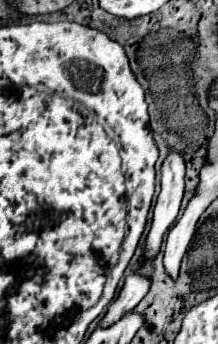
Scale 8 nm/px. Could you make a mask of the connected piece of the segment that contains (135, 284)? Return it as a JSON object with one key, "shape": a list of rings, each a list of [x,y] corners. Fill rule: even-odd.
{"shape":[[[131,273],[125,279],[125,285],[123,285],[119,297],[115,299],[115,303],[111,303],[111,307],[107,309],[105,317],[101,319],[99,327],[111,327],[119,319],[123,319],[127,313],[131,313],[137,307],[137,303],[145,297],[145,293],[149,291],[149,283],[151,283],[149,279]]]}

